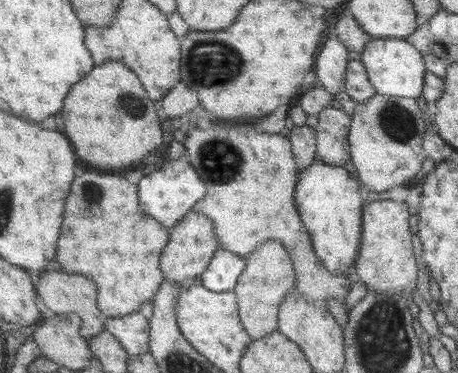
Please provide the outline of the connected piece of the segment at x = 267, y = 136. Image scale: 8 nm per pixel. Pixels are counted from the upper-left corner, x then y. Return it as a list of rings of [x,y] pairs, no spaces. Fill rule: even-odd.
[[[214,121],[210,127],[192,128],[188,131],[185,146],[191,155],[189,161],[195,163],[195,167],[199,169],[199,175],[207,179],[206,184],[211,193],[211,195],[207,194],[207,197],[200,201],[195,209],[214,219],[222,247],[248,257],[267,241],[272,239],[281,241],[293,260],[294,271],[298,278],[296,289],[307,300],[322,303],[324,306],[327,306],[329,299],[338,299],[341,303],[345,303],[345,296],[354,278],[341,273],[333,275],[314,251],[313,240],[302,222],[298,207],[295,207],[293,203],[300,173],[289,141],[278,133],[261,133],[251,126],[240,125],[236,122],[219,124]]]

